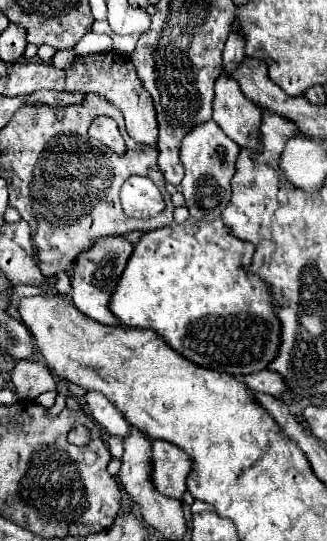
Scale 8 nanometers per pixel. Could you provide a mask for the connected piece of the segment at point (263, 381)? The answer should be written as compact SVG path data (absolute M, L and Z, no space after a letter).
M261 370L257 374L249 374L243 380L249 386L249 390L255 392L255 394L261 392L261 394L279 396L281 392L285 392L285 382L283 382L281 374L271 372L271 370Z

